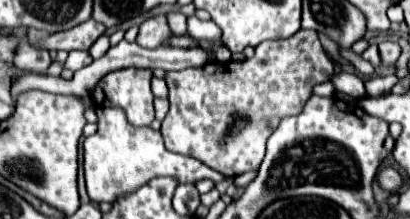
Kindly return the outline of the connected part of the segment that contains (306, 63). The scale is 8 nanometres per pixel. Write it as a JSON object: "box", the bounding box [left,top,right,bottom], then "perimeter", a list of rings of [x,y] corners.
{"box":[160,29,334,177],"perimeter":[[[300,29],[288,39],[264,41],[256,47],[254,57],[242,63],[236,63],[236,61],[208,63],[196,69],[192,67],[184,71],[166,73],[166,83],[170,89],[170,95],[168,95],[170,111],[164,117],[160,127],[164,145],[168,147],[168,151],[200,159],[204,165],[212,167],[214,171],[226,177],[236,177],[240,173],[258,169],[264,159],[266,139],[276,129],[276,123],[280,123],[282,117],[300,113],[304,103],[312,95],[312,87],[316,83],[328,81],[332,73],[334,73],[334,63],[324,53],[318,33],[310,29]]]}

